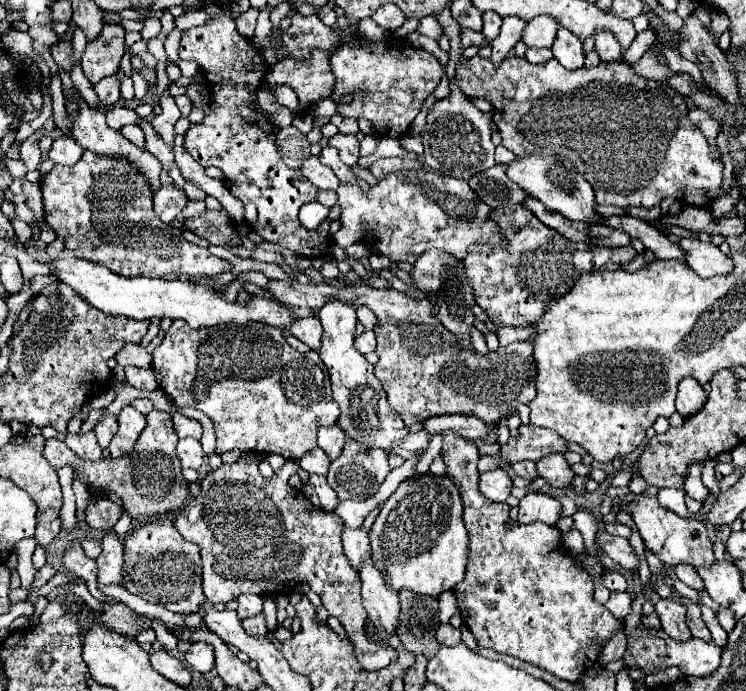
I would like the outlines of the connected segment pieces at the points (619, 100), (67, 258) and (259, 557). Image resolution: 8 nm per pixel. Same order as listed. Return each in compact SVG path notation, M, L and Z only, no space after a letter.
M474 56L456 62L456 84L466 96L492 102L492 120L498 126L502 144L514 152L516 158L530 154L560 154L570 158L576 170L592 184L598 204L652 208L664 198L674 198L682 206L702 208L710 206L724 194L724 164L710 156L708 140L688 122L686 96L666 84L662 86L656 80L638 76L626 62L598 64L594 68L578 68L572 72L556 58L534 66L524 58L508 56L496 68L490 58Z
M34 246L34 254L42 264L48 264L52 268L52 274L56 276L58 282L68 284L88 304L92 304L100 312L106 312L106 314L112 314L112 316L126 316L126 318L132 318L132 320L146 320L146 318L152 318L152 316L182 318L192 328L218 326L218 324L226 324L226 322L244 324L246 320L258 320L258 322L276 326L280 330L286 330L290 326L290 322L294 320L294 316L284 308L284 304L270 302L270 300L264 300L260 296L254 296L248 302L248 306L242 306L240 302L228 304L214 290L210 290L206 286L200 286L200 284L194 284L194 282L162 280L162 278L154 280L154 278L142 278L142 276L140 278L116 276L106 266L94 264L92 260L82 260L68 250L62 250L58 254L58 258L48 260L46 250Z
M250 458L250 460L238 460L234 464L222 464L218 470L212 470L200 484L200 496L194 498L192 502L188 502L180 514L176 516L174 520L174 526L178 528L178 532L182 534L184 540L190 540L194 544L198 544L200 548L200 554L202 554L202 588L204 588L204 594L206 598L216 604L216 602L222 602L226 604L228 600L234 600L238 594L242 592L252 592L252 594L278 594L278 592L290 592L292 588L296 588L298 584L308 584L320 598L322 598L322 606L328 610L330 616L336 616L342 626L346 628L346 634L350 638L350 642L354 644L354 654L356 654L356 660L362 664L364 670L372 672L372 670L380 670L380 668L386 668L390 662L394 662L398 658L398 652L394 648L382 648L380 644L372 642L368 636L366 636L366 630L364 630L364 624L368 620L366 616L366 610L362 606L362 596L360 596L360 580L358 580L358 572L354 572L354 568L350 568L350 560L346 560L346 554L342 552L342 540L340 540L340 532L342 532L342 520L334 514L334 512L324 512L322 508L314 506L300 490L294 490L288 486L288 478L298 470L298 462L290 460L286 462L280 470L274 472L272 478L264 478L260 472L258 472L258 460L256 458Z

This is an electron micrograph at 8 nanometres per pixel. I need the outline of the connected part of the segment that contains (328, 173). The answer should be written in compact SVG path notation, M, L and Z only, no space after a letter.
M316 156L306 158L306 162L302 162L300 170L302 170L302 174L306 174L306 176L312 180L312 184L316 184L320 190L336 190L338 184L340 184L338 178L336 178L336 174L334 174L330 168L326 168L324 164L320 164L320 160L318 160Z

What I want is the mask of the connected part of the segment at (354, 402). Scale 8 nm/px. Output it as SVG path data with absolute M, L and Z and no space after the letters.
M330 300L318 312L322 322L322 348L318 350L322 362L326 364L332 380L332 398L340 406L338 426L352 436L354 440L362 442L364 448L382 448L390 450L392 442L402 440L408 434L398 412L394 412L386 402L386 392L380 380L374 376L374 366L354 350L352 340L356 336L356 310L352 304L344 300Z

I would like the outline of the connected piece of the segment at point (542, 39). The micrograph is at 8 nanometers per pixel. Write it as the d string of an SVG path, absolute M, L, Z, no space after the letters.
M536 16L534 20L528 22L528 26L524 28L522 40L526 42L526 46L536 46L536 48L552 48L554 36L558 32L560 24L554 22L552 16Z

